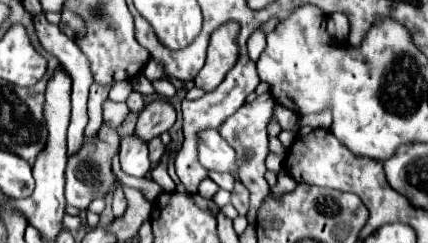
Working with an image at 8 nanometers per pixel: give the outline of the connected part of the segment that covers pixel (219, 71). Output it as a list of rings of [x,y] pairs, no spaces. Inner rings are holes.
[[[227,23],[211,35],[207,49],[207,63],[195,77],[195,87],[203,91],[213,91],[224,79],[237,61],[237,23]]]

